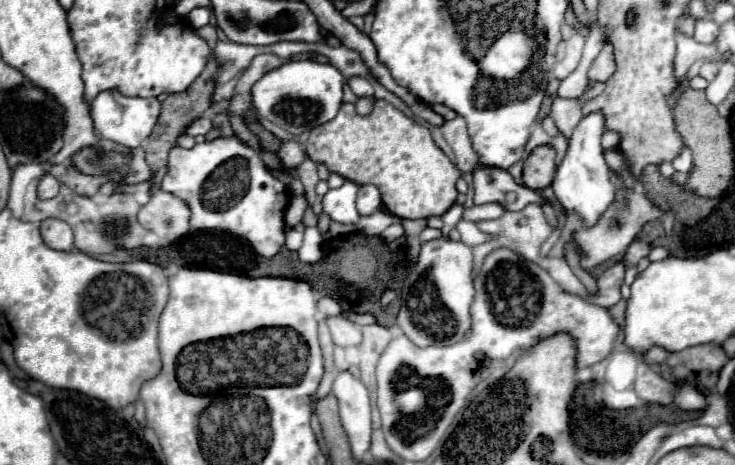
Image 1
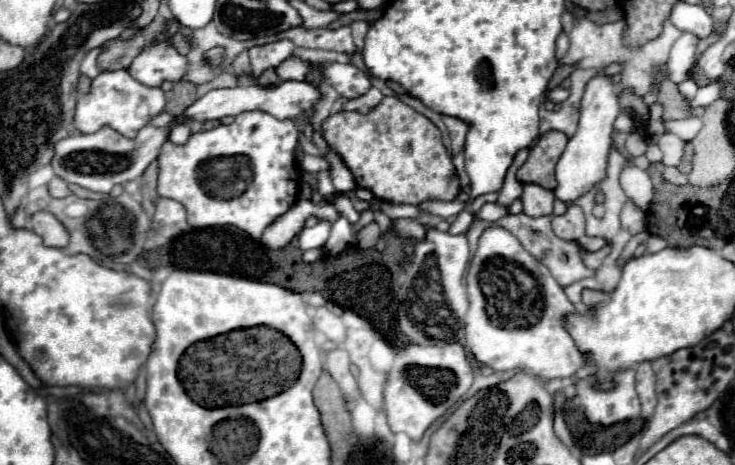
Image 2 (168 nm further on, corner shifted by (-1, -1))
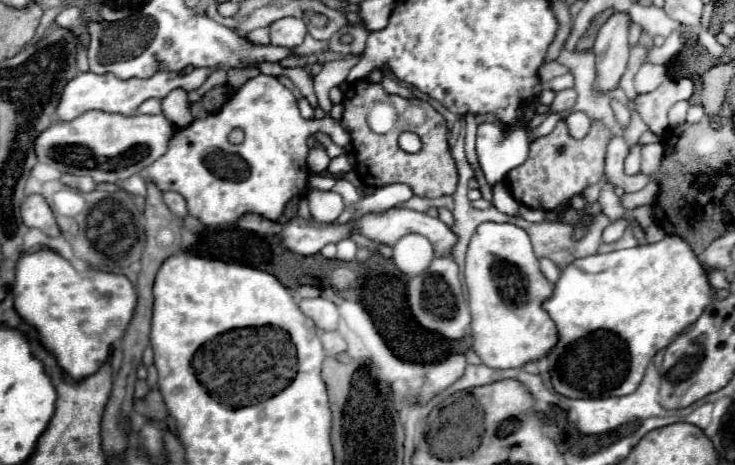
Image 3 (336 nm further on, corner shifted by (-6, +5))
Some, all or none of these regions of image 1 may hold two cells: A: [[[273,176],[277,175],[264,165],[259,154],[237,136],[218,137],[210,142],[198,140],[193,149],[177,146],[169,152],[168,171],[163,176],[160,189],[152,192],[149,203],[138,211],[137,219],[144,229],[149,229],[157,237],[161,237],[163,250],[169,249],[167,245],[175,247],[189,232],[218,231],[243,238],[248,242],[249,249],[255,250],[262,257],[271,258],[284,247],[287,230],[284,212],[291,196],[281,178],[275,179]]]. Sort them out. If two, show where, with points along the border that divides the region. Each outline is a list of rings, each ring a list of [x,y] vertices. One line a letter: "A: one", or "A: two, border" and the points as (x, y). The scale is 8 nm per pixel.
A: two, border (160, 189), (178, 196), (188, 206), (190, 211), (189, 225), (193, 230)

